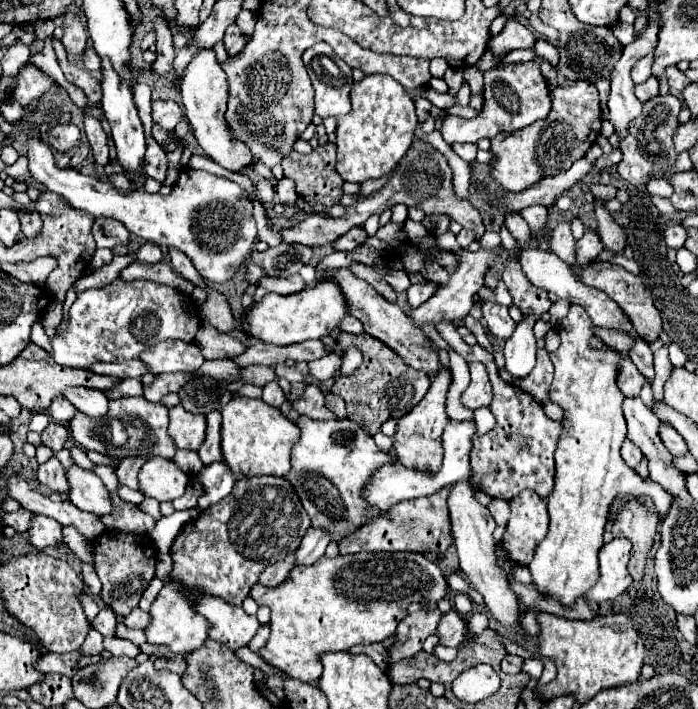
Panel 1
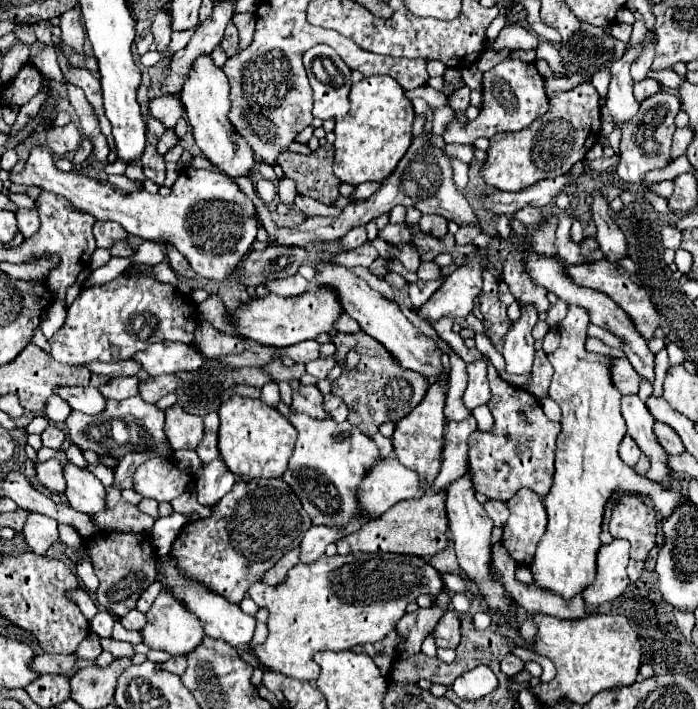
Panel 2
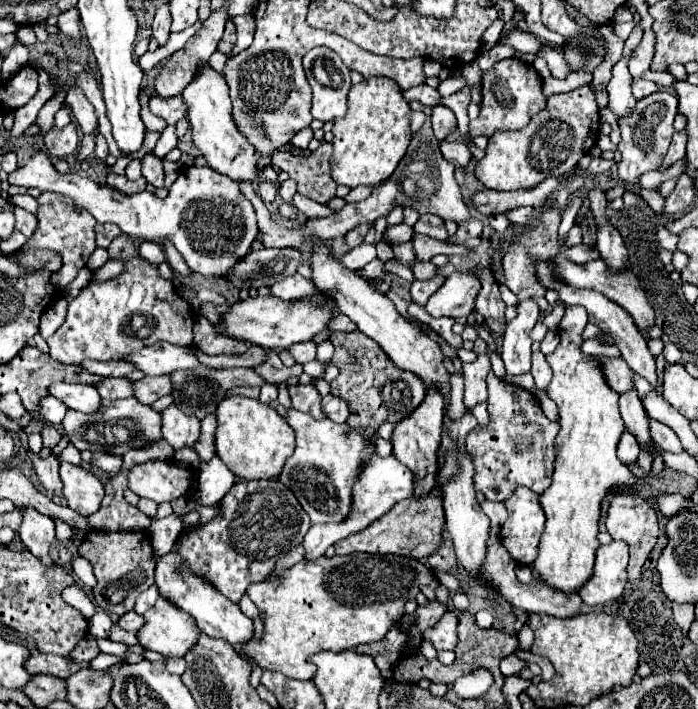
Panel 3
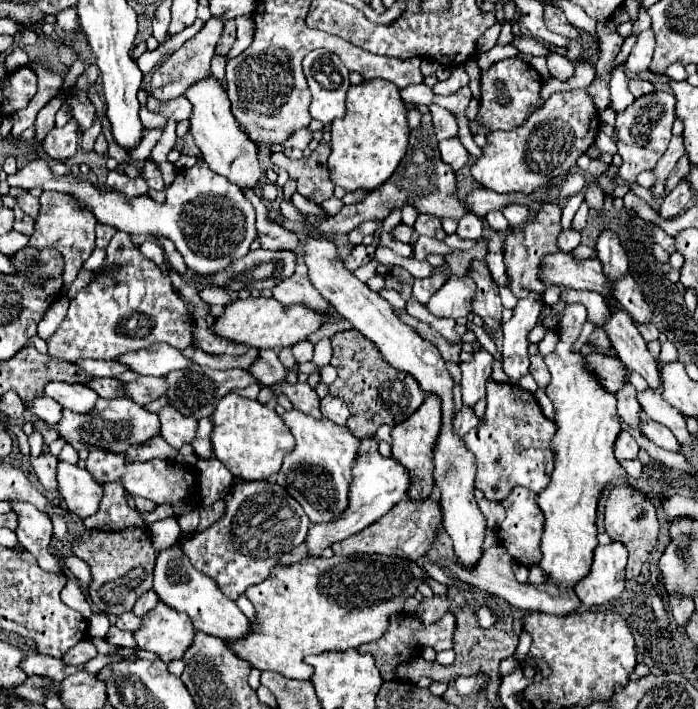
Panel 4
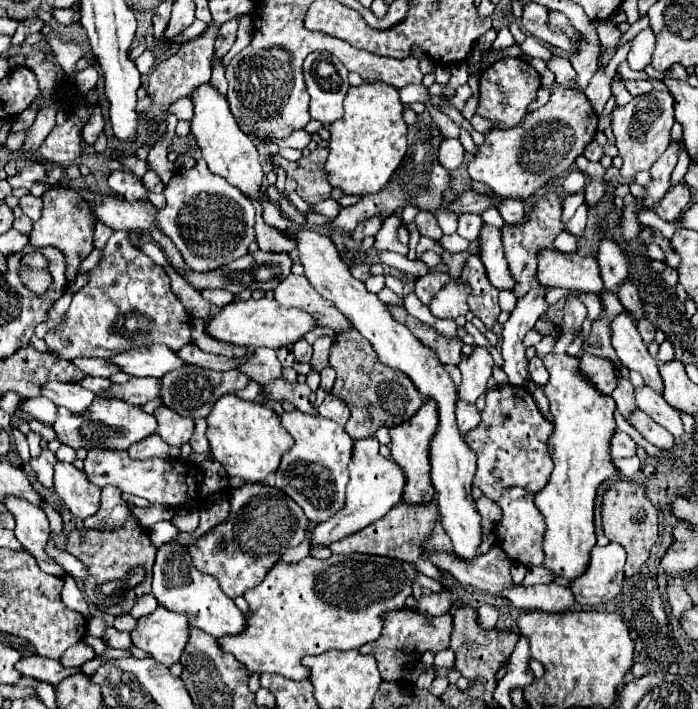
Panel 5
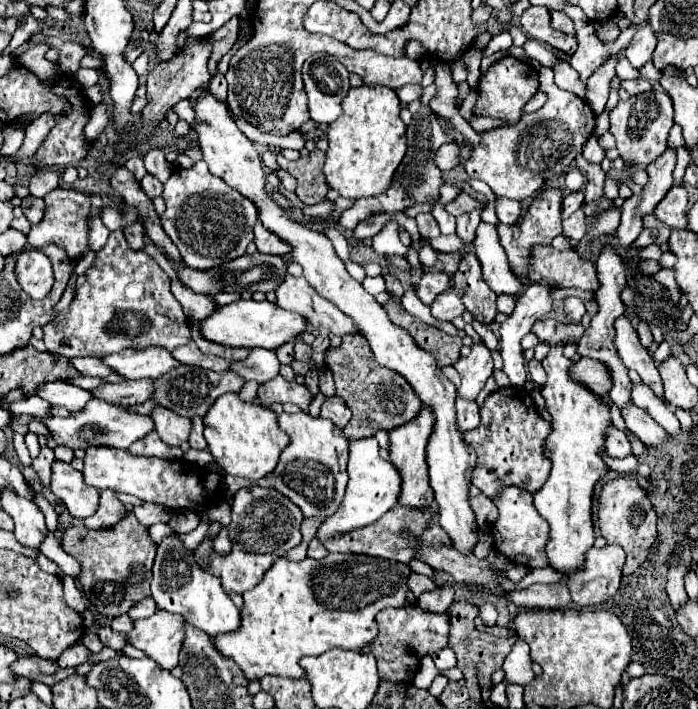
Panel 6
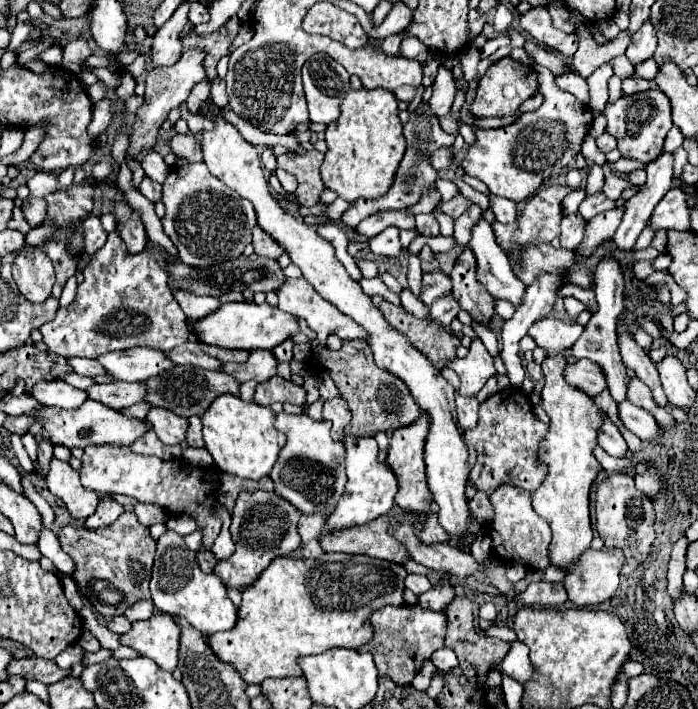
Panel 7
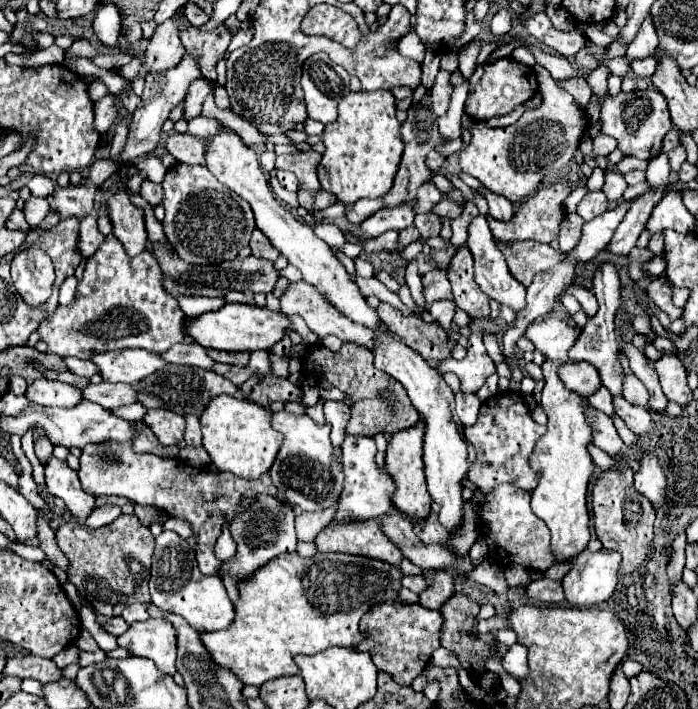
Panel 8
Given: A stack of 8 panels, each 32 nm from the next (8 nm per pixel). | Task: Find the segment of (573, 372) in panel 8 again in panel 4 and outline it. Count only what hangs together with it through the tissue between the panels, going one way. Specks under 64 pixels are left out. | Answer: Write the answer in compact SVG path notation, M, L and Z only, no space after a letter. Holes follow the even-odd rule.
M586 354L586 368L594 370L598 374L598 380L602 382L602 388L606 392L616 392L626 382L626 366L618 358L610 358L604 354Z

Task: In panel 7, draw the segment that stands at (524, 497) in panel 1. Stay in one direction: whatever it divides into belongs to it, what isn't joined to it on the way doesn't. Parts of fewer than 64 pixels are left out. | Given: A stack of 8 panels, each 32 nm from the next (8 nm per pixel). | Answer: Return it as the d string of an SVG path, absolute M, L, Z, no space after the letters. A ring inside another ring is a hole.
M510 484L500 486L498 490L494 490L494 494L490 494L490 504L494 508L488 532L492 538L492 554L496 554L502 562L518 562L528 570L546 570L552 564L548 554L550 526L532 510L530 502L530 492L518 490Z

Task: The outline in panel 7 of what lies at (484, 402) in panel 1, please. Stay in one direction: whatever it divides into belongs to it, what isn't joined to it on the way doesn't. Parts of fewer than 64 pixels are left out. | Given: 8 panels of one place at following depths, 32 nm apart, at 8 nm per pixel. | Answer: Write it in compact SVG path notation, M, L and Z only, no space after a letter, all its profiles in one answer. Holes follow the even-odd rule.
M478 336L472 338L468 356L462 359L450 360L446 364L446 368L452 368L460 376L462 386L460 386L458 392L462 396L478 394L478 390L486 384L486 380L496 374L494 360L492 360L492 356L488 354L488 350L484 348L484 344L482 344L482 340Z

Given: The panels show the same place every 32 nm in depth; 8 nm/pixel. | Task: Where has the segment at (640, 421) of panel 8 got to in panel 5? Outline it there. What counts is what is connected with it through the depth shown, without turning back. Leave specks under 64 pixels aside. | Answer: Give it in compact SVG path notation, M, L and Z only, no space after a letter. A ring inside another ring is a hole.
M634 410L634 414L630 414L630 418L628 418L628 424L644 440L648 440L650 444L654 444L658 448L670 448L674 444L674 436L666 428L658 426L644 410Z

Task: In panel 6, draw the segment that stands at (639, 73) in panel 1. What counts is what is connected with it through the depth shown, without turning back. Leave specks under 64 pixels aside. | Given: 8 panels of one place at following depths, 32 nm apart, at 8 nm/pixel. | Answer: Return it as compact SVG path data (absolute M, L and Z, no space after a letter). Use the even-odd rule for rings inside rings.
M646 24L638 28L638 32L634 34L630 46L626 48L626 58L632 62L634 68L640 68L648 60L652 60L654 48L656 48L656 34L652 32L652 26Z

